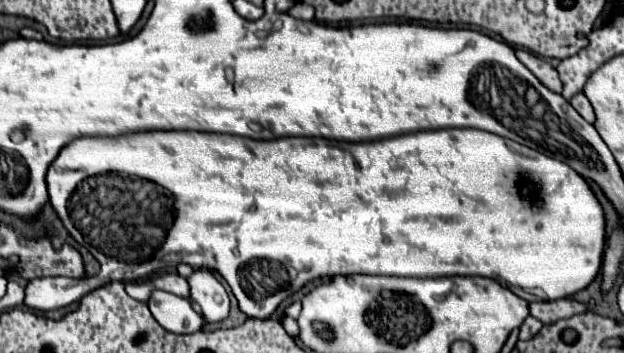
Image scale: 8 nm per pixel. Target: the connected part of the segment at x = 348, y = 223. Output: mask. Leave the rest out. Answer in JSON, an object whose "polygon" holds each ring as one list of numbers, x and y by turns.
{"polygon":[[446,128,430,132,414,132,374,142,338,142,326,138,276,138,276,140,252,140,232,134,212,134,194,130,154,130,154,132,132,132,114,138,82,136,66,144,58,158,50,164,48,176,50,204,70,232,70,236,98,258,102,264,100,274,86,279,68,277,43,277,30,280,26,286,26,306,36,310,64,308,94,288,108,282,132,282,148,276,150,272,166,266,190,264,192,268,216,270,232,288,240,310,250,318,268,318,280,302,298,292,306,282,324,276,346,276,346,274,386,274,386,276,414,276,414,278,436,278,436,276,488,276,500,284,512,288,518,296,528,302,534,300,558,300,586,288,598,274,604,250,604,212,586,180,578,176,568,164,544,156,518,142,494,136,484,130,472,128]]}

